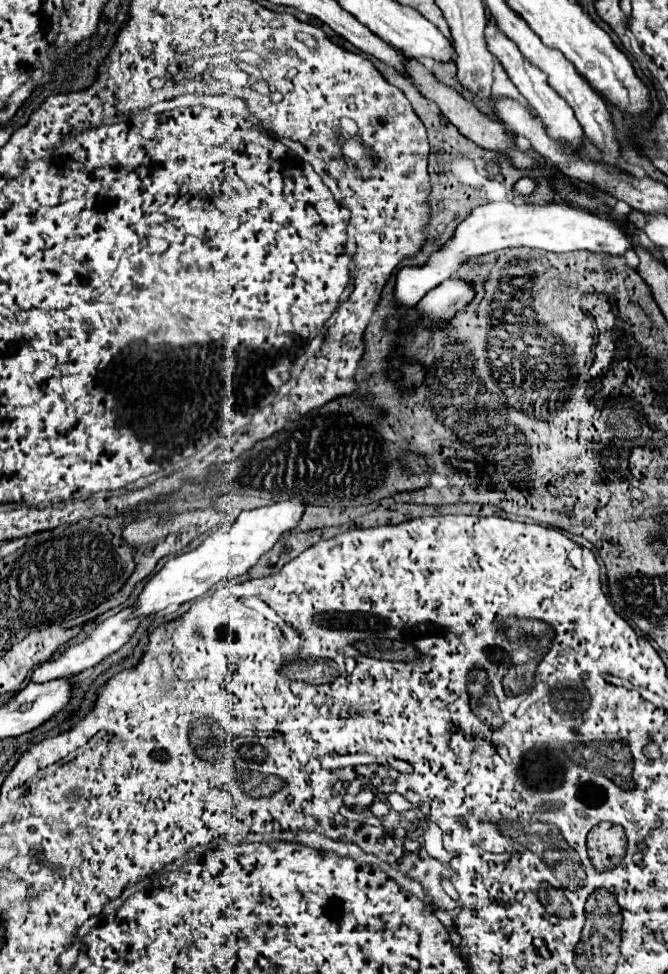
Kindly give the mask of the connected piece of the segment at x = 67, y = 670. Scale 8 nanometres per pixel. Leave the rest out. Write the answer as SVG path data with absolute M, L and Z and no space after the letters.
M120 611L118 615L98 623L98 627L84 639L80 641L78 645L70 645L64 655L60 655L58 659L50 659L42 665L38 665L34 671L32 671L32 683L46 683L50 679L62 679L62 677L72 677L72 675L78 675L90 667L94 667L96 663L100 663L102 659L106 659L108 655L116 653L122 645L128 643L130 635L144 623L146 619L134 619L134 621L126 621L126 613Z

